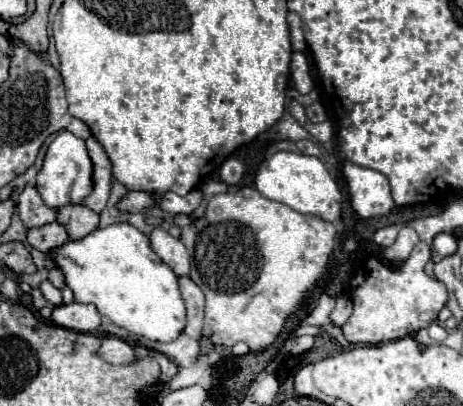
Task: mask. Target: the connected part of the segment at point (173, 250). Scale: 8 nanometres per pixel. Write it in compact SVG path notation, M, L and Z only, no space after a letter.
M156 227L150 235L150 243L158 257L162 257L162 261L166 261L166 265L170 265L178 277L190 273L190 257L180 239L174 239L168 231Z

